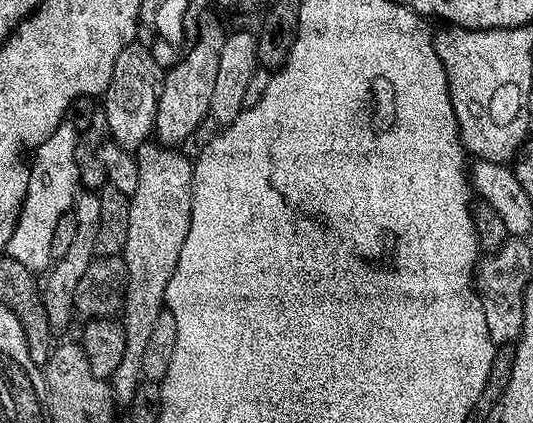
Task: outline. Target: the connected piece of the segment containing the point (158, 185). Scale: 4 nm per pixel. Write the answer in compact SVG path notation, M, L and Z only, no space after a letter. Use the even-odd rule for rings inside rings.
M148 140L134 151L139 166L137 192L129 197L129 232L121 255L127 265L127 290L123 294L121 325L125 336L125 356L117 364L117 372L110 378L111 392L116 403L128 404L141 383L139 358L145 353L145 343L153 333L157 316L165 309L165 288L177 268L177 256L181 256L181 244L189 236L191 219L191 184L193 162L182 154L182 149L164 146Z

